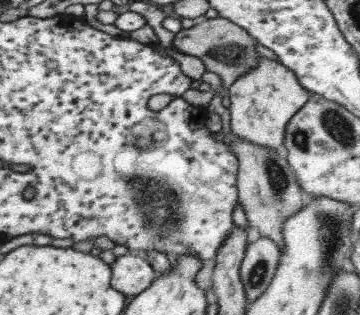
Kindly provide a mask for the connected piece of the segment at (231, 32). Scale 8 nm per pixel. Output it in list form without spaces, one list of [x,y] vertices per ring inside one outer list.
[[[202,18],[195,21],[194,26],[181,29],[174,33],[168,43],[180,54],[192,55],[199,58],[208,72],[214,72],[221,80],[221,86],[228,88],[236,78],[246,73],[248,69],[256,67],[260,54],[255,51],[254,40],[242,29],[226,20],[226,18]]]

